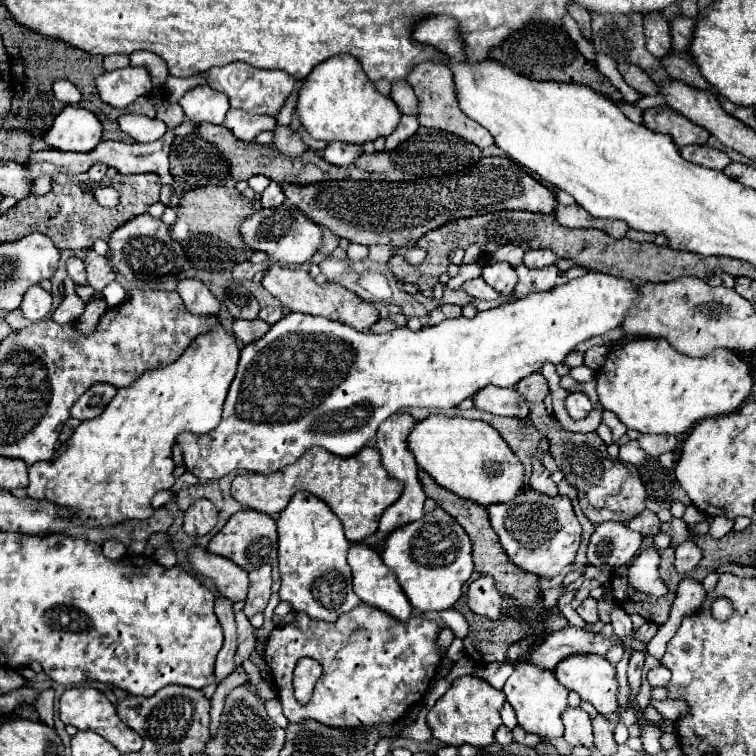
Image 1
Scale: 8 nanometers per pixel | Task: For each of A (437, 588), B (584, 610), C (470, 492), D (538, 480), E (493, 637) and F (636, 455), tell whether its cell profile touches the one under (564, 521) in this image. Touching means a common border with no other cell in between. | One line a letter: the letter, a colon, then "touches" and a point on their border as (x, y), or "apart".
A: apart
B: apart
C: touches (507, 500)
D: touches (542, 492)
E: touches (505, 551)
F: apart

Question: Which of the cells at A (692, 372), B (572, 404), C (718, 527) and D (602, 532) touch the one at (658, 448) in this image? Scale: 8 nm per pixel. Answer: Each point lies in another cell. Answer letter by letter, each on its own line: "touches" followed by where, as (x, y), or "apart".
A: touches (661, 433)
B: apart
C: apart
D: apart

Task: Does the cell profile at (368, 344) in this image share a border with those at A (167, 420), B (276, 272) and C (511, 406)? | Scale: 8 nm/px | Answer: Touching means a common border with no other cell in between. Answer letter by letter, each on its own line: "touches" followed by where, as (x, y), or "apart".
A: touches (222, 406)
B: touches (330, 319)
C: touches (495, 386)

